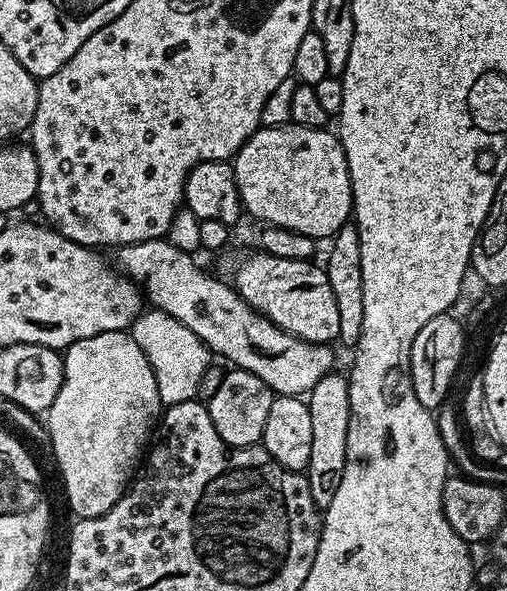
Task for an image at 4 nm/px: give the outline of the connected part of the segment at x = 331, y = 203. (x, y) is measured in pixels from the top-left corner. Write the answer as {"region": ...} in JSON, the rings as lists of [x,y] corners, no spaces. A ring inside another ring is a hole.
{"region":[[[292,121],[286,123],[284,127],[258,127],[253,132],[252,137],[239,148],[237,154],[231,160],[244,214],[246,216],[250,215],[253,219],[258,219],[258,224],[291,229],[295,233],[309,235],[315,241],[322,241],[321,239],[325,238],[325,240],[328,240],[337,234],[340,227],[346,226],[350,222],[353,214],[353,186],[351,185],[349,166],[347,165],[347,157],[345,156],[343,145],[341,144],[340,138],[334,132],[332,135],[331,132],[332,130],[329,129],[320,131],[319,129],[311,129],[310,127],[301,127]]]}

